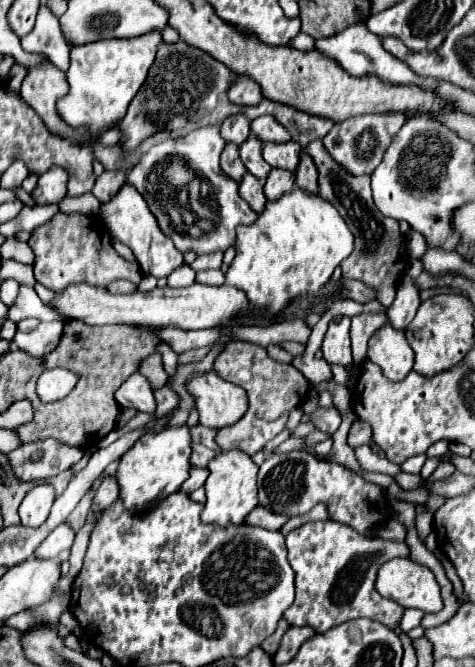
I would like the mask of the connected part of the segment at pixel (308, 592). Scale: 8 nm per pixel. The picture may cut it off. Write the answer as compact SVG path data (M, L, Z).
M335 521L305 523L287 533L285 539L297 585L297 597L283 613L283 619L287 619L289 625L311 625L317 633L325 633L331 627L357 617L379 621L391 629L399 625L403 607L381 597L375 591L375 579L379 567L385 561L409 553L405 543L367 539L361 537L355 529L349 529L349 525Z

